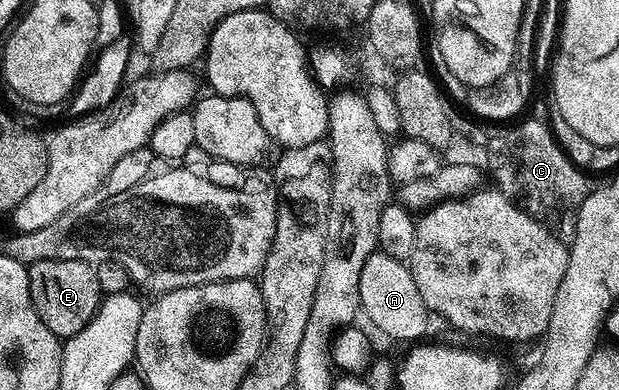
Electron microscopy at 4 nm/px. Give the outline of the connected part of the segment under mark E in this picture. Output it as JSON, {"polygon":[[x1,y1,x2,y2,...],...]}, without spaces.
{"polygon":[[40,260,28,265,28,269,31,298,39,318,43,318,43,326,59,338,79,334,91,322,103,299,96,267,84,260]]}

